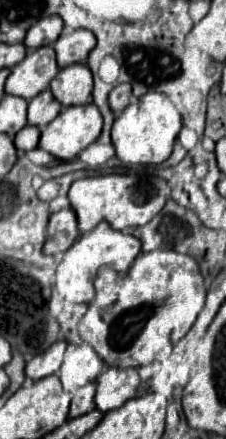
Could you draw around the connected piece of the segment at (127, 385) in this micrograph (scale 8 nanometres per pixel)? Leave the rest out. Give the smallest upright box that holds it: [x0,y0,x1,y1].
[96,362,156,412]

